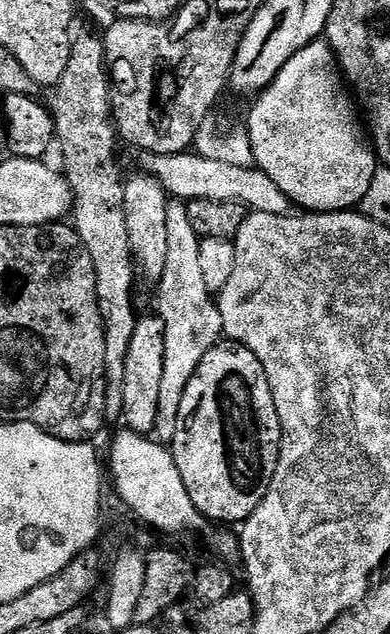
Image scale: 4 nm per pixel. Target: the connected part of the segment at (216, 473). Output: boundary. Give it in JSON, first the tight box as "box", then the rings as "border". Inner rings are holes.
{"box":[171,342,281,526],"border":[[[218,342],[199,362],[199,370],[187,382],[183,402],[179,406],[179,418],[182,423],[175,430],[171,451],[179,474],[183,474],[183,486],[191,494],[191,500],[208,521],[222,520],[222,525],[233,526],[250,516],[263,502],[281,453],[281,423],[275,410],[275,398],[267,382],[267,374],[242,344]]]}

